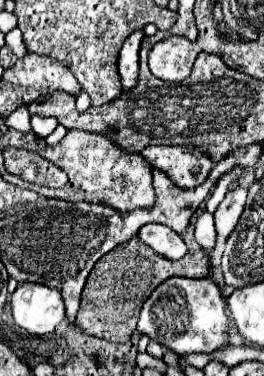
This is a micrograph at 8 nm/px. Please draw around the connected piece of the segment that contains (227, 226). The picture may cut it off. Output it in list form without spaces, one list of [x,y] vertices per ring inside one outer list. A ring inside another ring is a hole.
[[[237,186],[233,190],[229,190],[223,198],[223,202],[219,204],[219,208],[215,210],[215,226],[217,226],[217,250],[223,248],[227,236],[233,232],[241,212],[243,212],[243,204],[247,198],[247,190]]]

